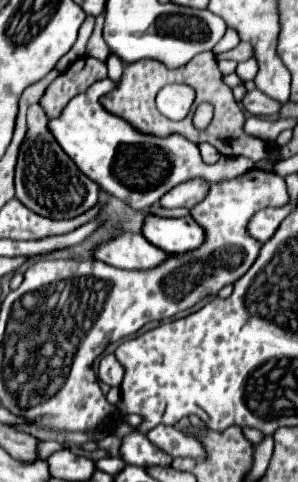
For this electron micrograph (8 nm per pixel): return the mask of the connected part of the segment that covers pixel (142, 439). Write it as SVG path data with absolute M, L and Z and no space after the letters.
M129 432L119 446L121 460L125 464L137 464L137 466L169 466L171 456L157 446L149 444L147 436L139 432Z

